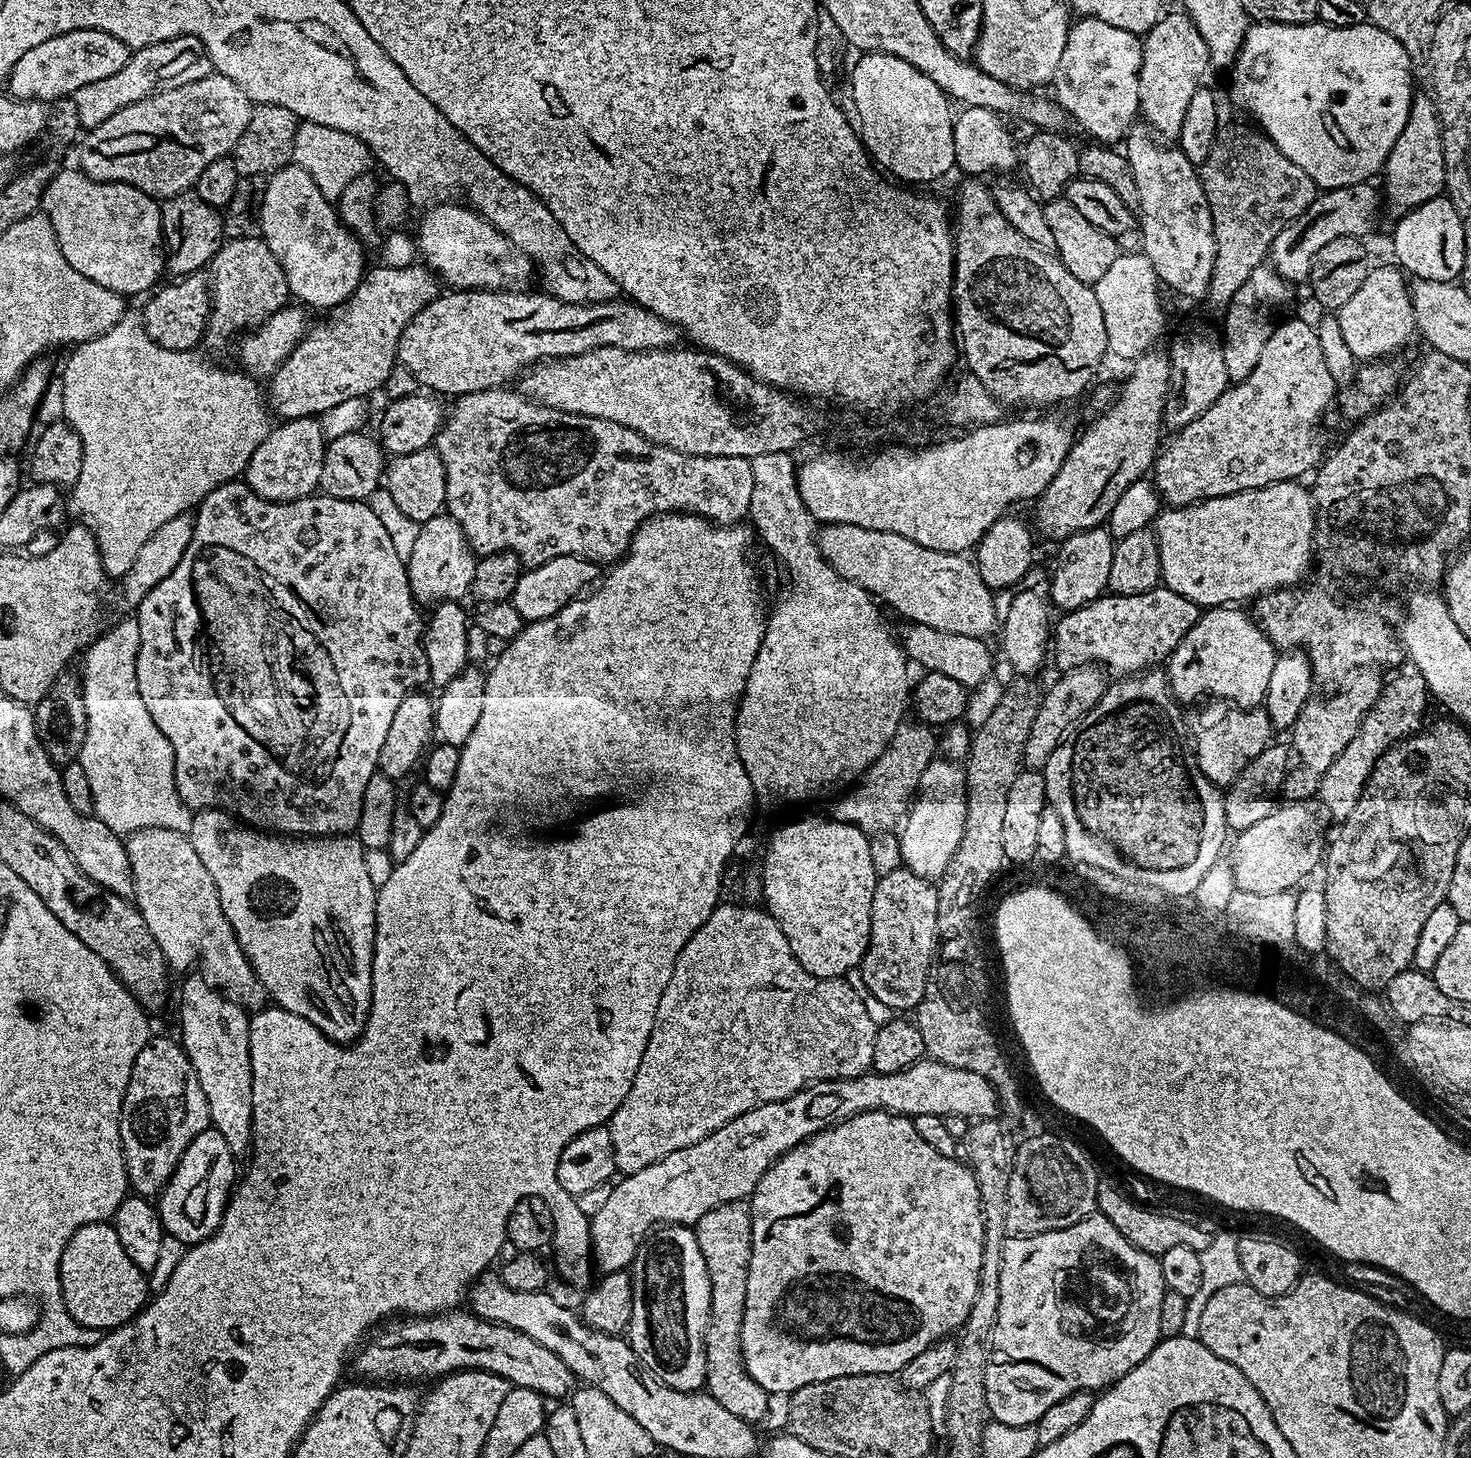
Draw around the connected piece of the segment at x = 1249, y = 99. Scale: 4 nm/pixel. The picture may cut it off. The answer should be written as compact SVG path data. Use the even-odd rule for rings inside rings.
M1256 22L1249 27L1244 35L1244 45L1240 47L1240 55L1236 57L1234 73L1236 81L1232 84L1232 96L1253 116L1260 120L1259 127L1263 129L1269 140L1274 141L1278 150L1290 158L1306 174L1310 174L1312 181L1321 189L1345 188L1347 184L1358 184L1367 181L1381 171L1387 160L1398 134L1406 126L1409 116L1414 107L1414 91L1412 92L1412 76L1414 77L1414 65L1408 58L1408 51L1400 45L1390 34L1386 34L1375 24L1365 22L1358 26L1349 28L1332 28L1329 24L1313 22L1311 24L1270 24L1267 22Z

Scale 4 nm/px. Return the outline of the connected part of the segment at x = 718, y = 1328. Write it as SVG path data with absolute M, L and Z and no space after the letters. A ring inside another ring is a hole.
M747 1199L719 1204L696 1220L694 1231L698 1250L702 1250L702 1258L706 1262L710 1278L708 1331L704 1334L704 1388L714 1398L714 1402L730 1410L734 1418L749 1422L763 1421L768 1413L770 1394L762 1386L758 1386L754 1378L750 1378L742 1358L742 1342L739 1335L736 1335L739 1333L746 1306L746 1278L752 1253L752 1205ZM728 1332L732 1332L732 1336L728 1336Z

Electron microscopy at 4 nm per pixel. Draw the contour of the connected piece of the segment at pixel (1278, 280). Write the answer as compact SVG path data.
M1267 263L1260 264L1246 283L1239 288L1238 294L1228 303L1222 327L1222 343L1226 358L1226 374L1232 384L1241 384L1250 374L1254 374L1254 366L1258 366L1258 358L1262 358L1262 349L1270 342L1270 334L1289 315L1288 307L1292 304L1293 285L1283 280L1276 269Z

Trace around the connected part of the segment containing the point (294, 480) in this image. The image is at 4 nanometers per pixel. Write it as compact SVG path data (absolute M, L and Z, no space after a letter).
M317 417L284 420L277 428L275 425L258 450L254 450L242 473L243 479L263 500L301 500L303 496L313 495L320 487L320 479L326 469L325 447L324 425Z

